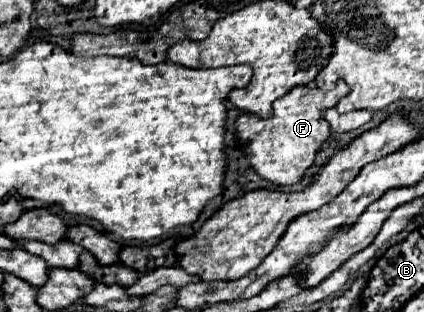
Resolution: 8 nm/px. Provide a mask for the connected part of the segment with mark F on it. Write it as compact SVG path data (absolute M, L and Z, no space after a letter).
M340 81L332 91L322 91L314 85L292 89L288 95L274 101L274 115L270 119L258 119L256 115L240 115L236 121L236 135L240 147L250 153L252 167L260 177L274 185L296 185L304 179L312 167L322 143L330 139L330 127L322 111L336 107L342 97L350 93L350 87Z

